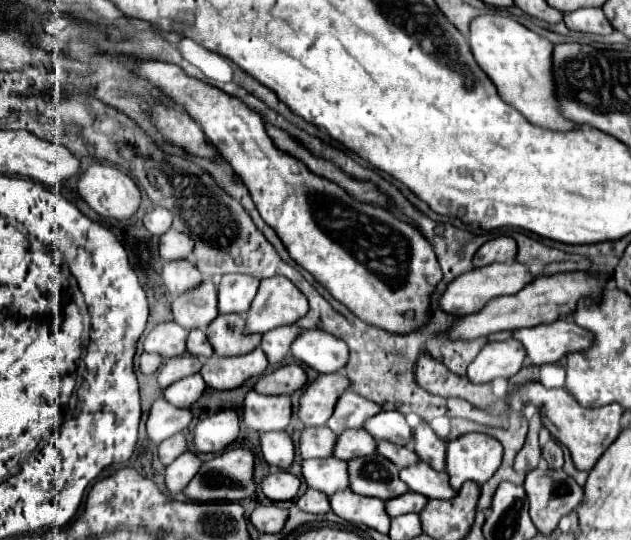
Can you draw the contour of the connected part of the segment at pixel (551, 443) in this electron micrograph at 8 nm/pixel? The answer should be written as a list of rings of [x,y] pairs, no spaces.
[[[549,439],[543,447],[543,457],[547,459],[547,465],[551,469],[561,469],[563,467],[563,449],[555,439]]]

